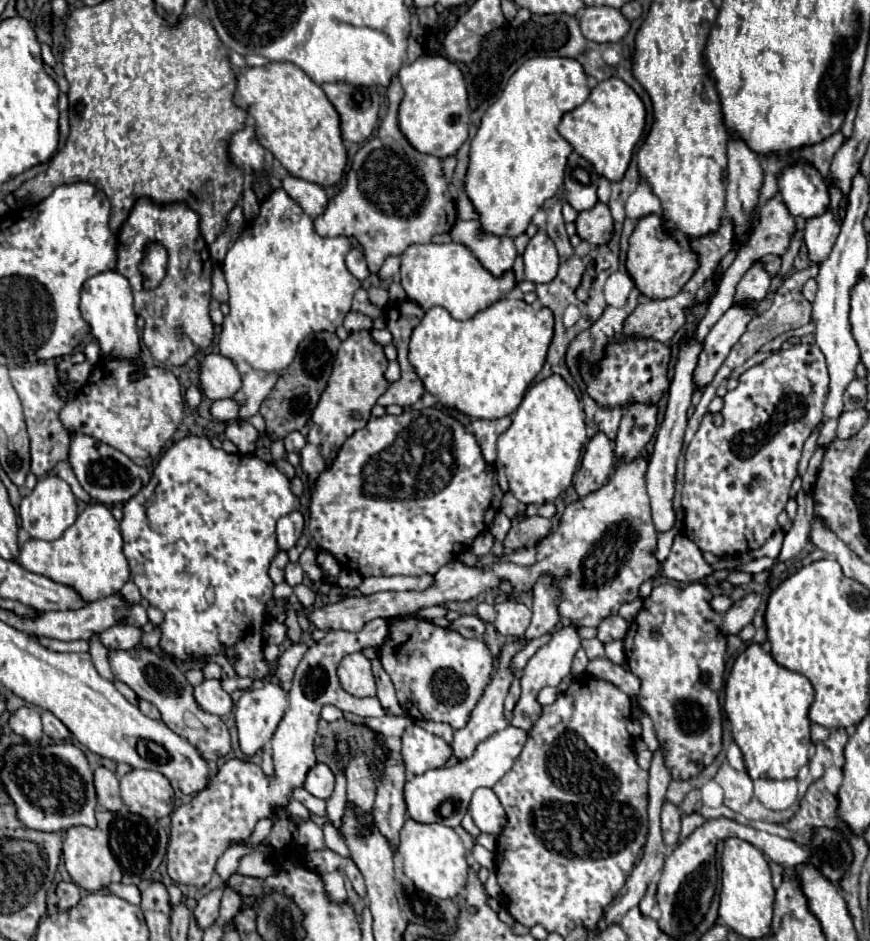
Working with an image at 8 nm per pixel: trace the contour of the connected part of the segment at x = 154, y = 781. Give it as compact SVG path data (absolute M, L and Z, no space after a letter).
M134 769L120 779L120 791L130 813L162 819L174 809L174 789L162 773Z

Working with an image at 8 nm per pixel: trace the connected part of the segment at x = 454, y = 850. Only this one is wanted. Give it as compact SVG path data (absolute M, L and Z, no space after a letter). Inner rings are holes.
M406 817L404 829L400 829L400 849L396 849L404 861L404 873L414 881L414 885L434 897L450 899L456 897L458 891L466 883L468 863L466 849L454 829L446 825L420 825Z

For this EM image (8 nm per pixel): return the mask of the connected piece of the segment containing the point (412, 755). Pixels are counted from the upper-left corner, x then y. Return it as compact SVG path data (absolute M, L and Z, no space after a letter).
M410 725L402 735L402 757L406 769L414 775L442 767L450 759L450 755L450 745L442 737L428 733L420 725Z

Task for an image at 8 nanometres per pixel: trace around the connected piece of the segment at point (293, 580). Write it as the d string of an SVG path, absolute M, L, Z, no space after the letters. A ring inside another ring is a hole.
M288 563L286 565L286 583L288 585L298 585L298 583L302 583L302 577L304 577L304 571L300 569L300 565L298 563Z

